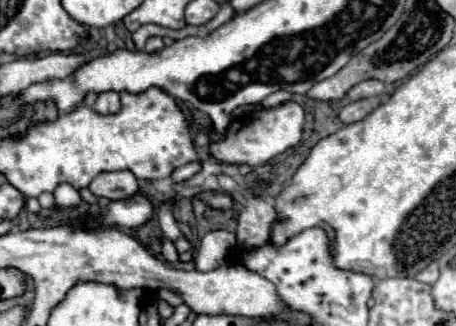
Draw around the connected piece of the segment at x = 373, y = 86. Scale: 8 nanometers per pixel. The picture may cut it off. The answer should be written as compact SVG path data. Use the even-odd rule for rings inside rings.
M369 79L369 81L363 81L355 87L351 87L347 97L351 101L359 101L359 99L367 99L367 97L373 97L373 95L383 95L383 93L385 93L385 85L377 79Z

